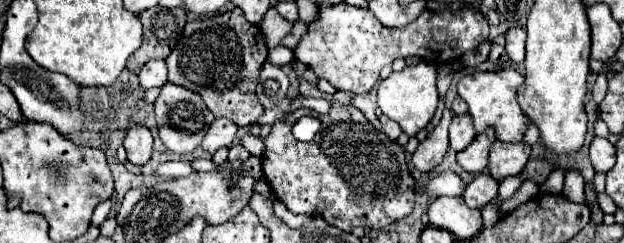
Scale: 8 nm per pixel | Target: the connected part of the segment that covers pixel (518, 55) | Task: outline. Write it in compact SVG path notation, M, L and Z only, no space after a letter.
M512 26L506 32L506 52L512 62L524 62L524 46L526 46L526 30L522 26Z

